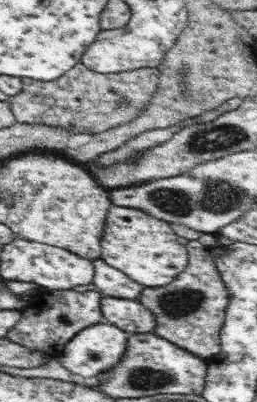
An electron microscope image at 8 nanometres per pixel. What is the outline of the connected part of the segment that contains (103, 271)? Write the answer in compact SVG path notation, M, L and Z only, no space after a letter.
M102 259L92 261L95 266L93 284L103 297L138 300L143 291L141 283L135 282L122 271L106 264Z

